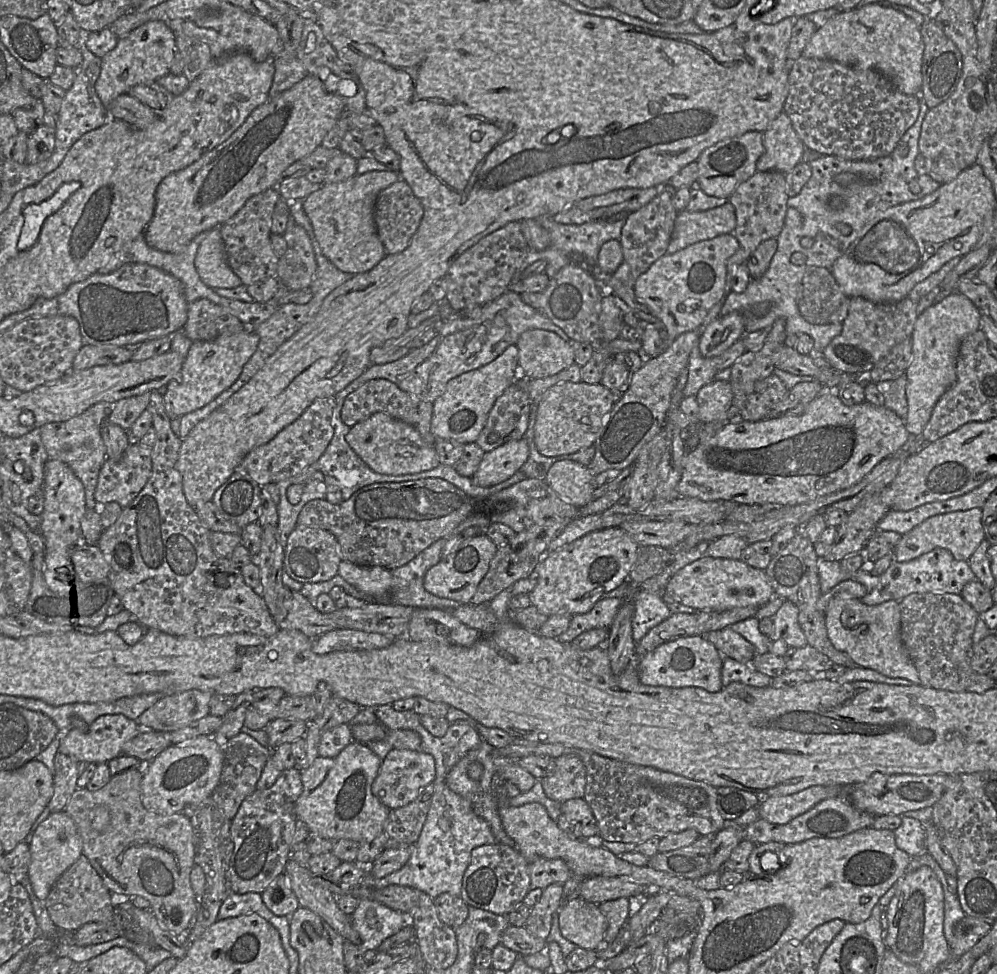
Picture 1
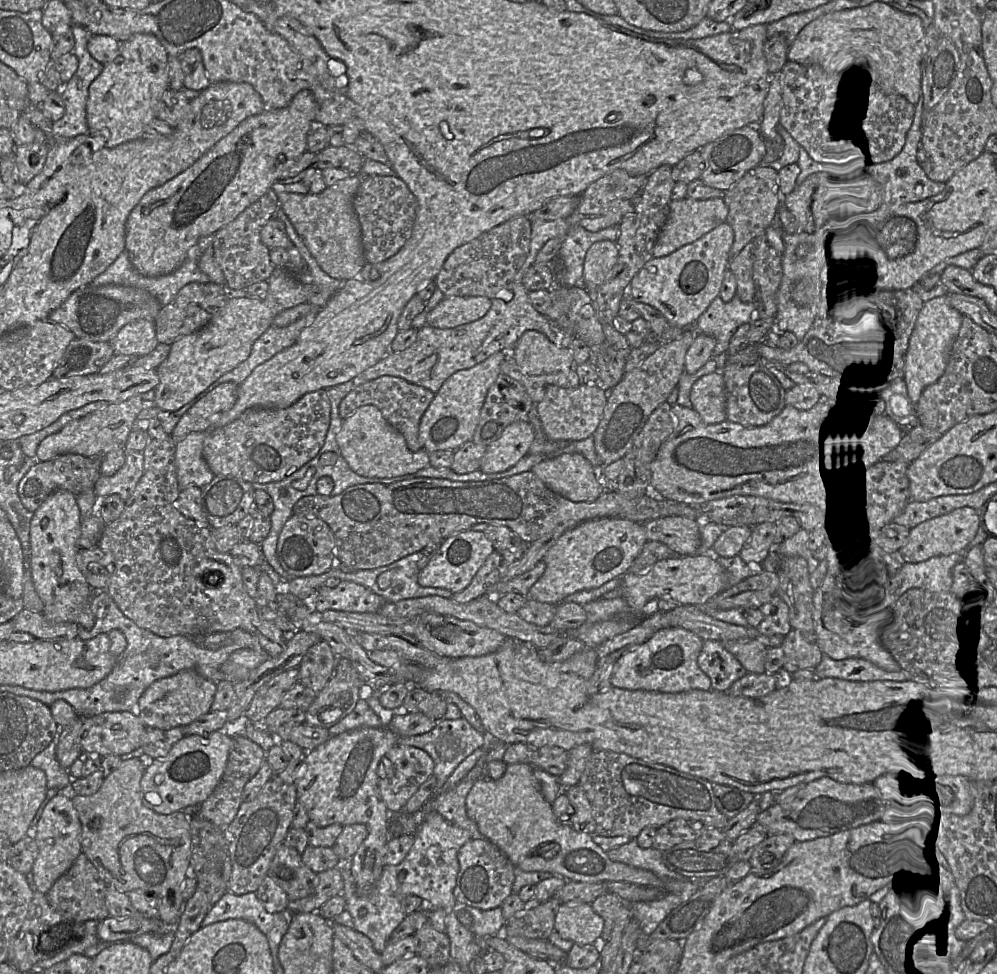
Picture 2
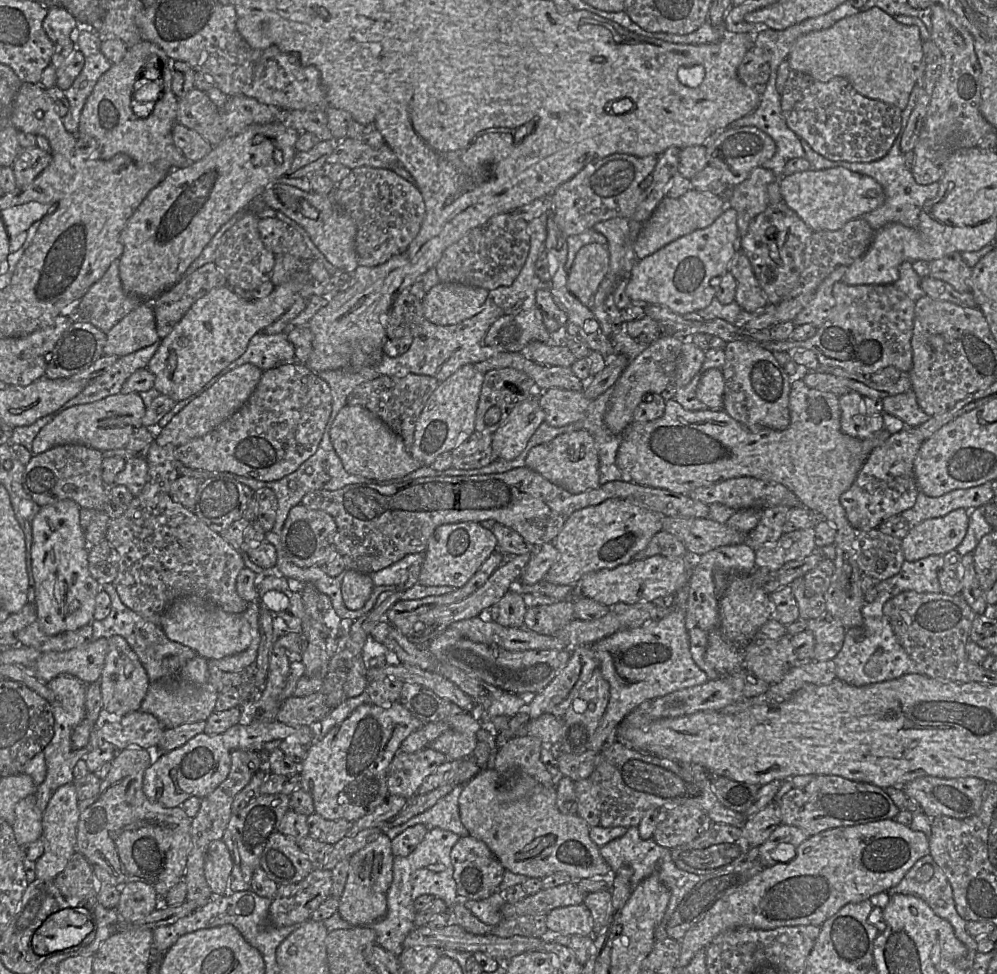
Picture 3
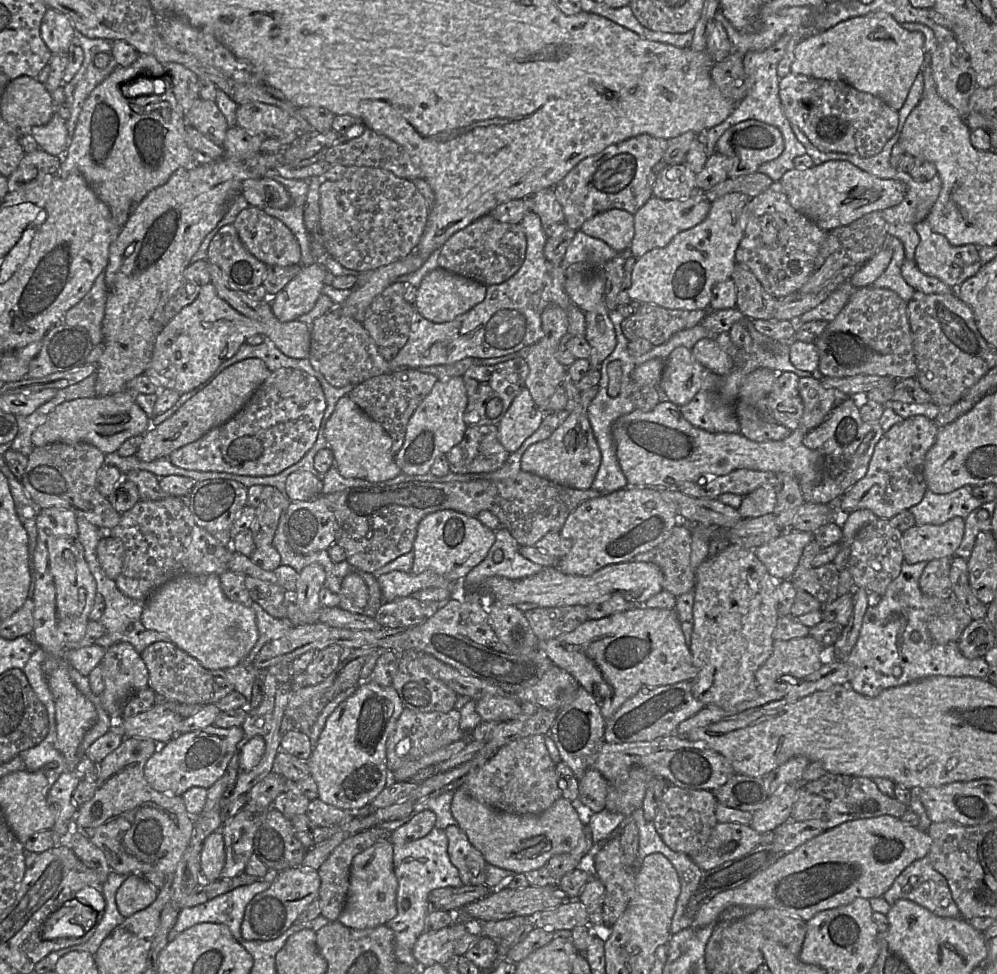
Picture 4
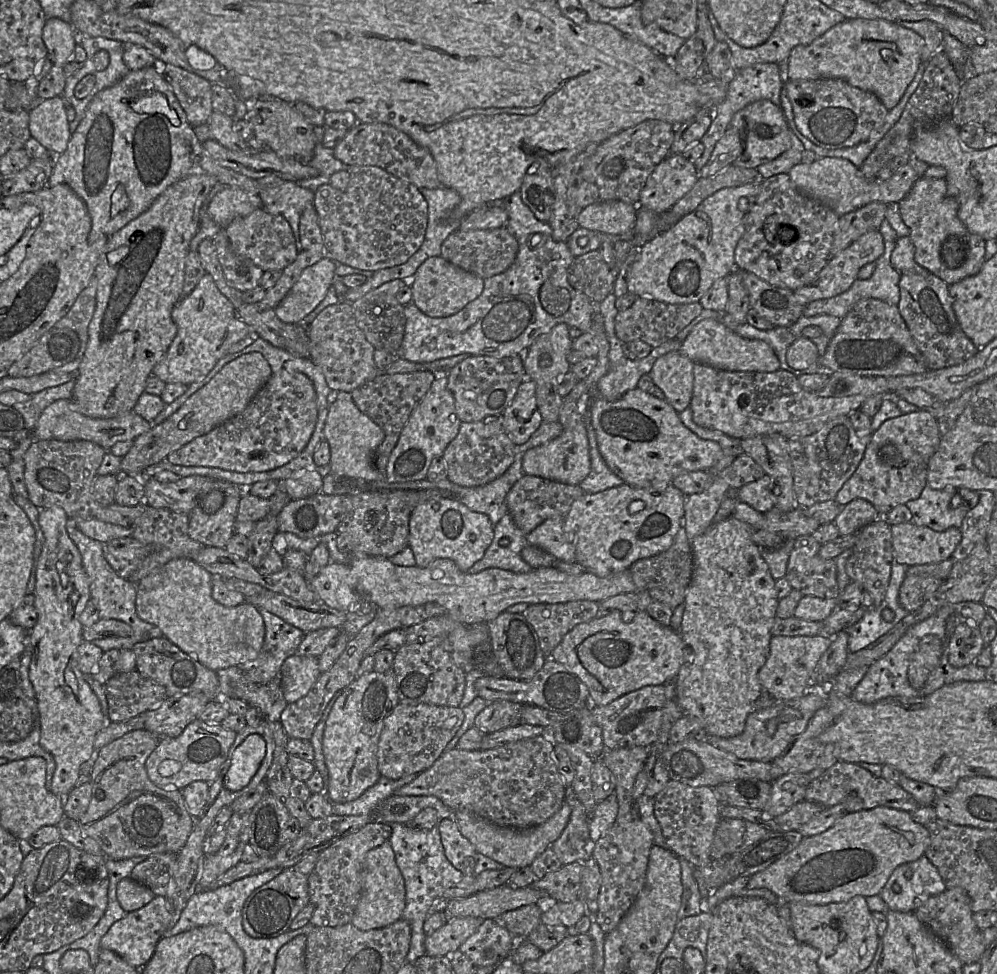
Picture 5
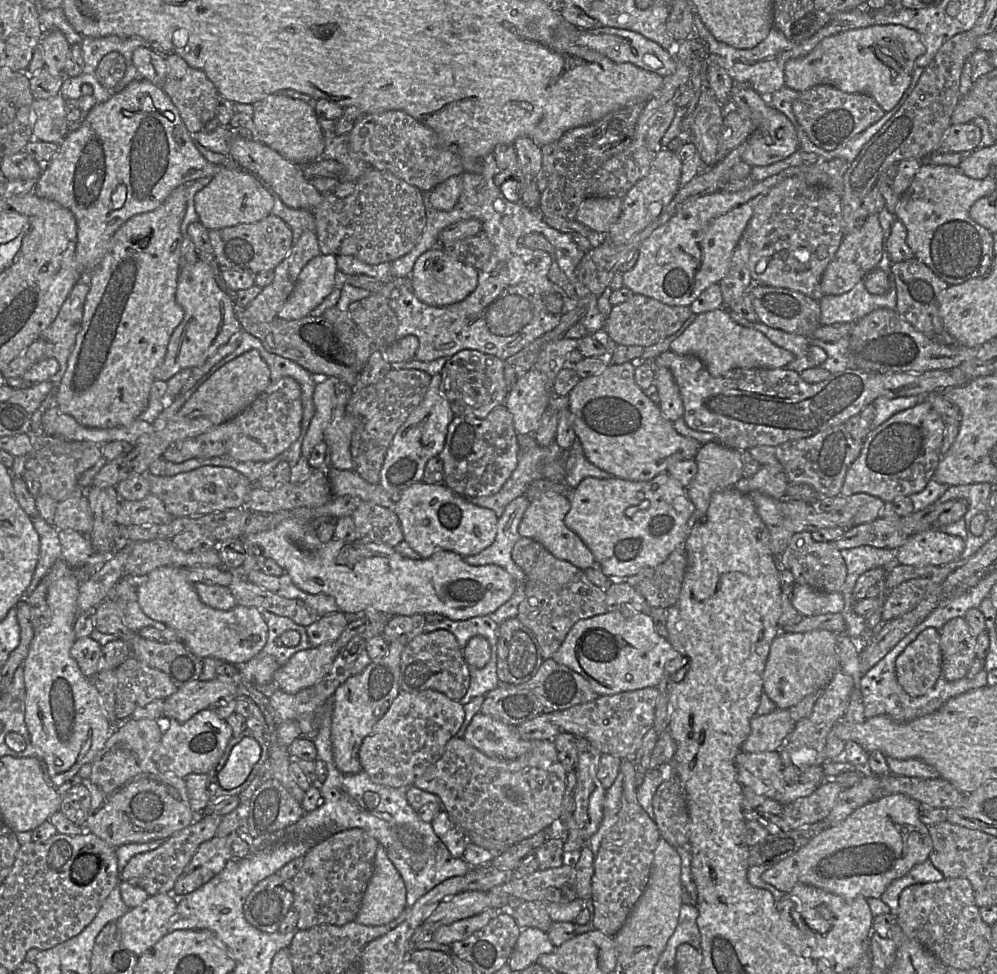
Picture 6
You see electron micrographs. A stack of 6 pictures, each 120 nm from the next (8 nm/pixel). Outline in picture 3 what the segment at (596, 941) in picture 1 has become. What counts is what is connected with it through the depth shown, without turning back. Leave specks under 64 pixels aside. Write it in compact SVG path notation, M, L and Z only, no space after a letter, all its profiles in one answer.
M583 903L551 910L547 913L546 926L548 932L566 936L593 935L593 918Z

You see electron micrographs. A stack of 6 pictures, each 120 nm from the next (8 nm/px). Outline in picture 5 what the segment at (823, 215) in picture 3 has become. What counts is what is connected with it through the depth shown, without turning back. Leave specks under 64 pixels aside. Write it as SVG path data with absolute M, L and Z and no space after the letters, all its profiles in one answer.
M818 158L812 163L800 163L787 173L794 186L803 194L826 205L839 217L869 203L899 203L920 177L910 164L900 168L887 180L867 179L859 168L842 158Z

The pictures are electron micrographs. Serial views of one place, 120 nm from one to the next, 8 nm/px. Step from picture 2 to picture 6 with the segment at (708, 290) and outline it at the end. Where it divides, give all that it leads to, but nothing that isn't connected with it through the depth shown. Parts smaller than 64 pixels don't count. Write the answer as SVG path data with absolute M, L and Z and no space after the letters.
M841 158L819 160L813 165L787 168L739 191L717 191L687 202L641 244L636 264L623 275L625 287L634 294L650 297L670 306L690 306L704 290L712 284L718 284L728 273L733 251L742 238L756 205L776 184L789 177L801 177L801 168L821 168L831 176L842 176L849 165Z

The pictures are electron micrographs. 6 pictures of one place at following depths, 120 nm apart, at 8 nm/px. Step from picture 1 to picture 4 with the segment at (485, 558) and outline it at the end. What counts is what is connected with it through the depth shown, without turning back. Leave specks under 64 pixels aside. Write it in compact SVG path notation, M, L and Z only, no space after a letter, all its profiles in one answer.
M453 510L431 513L418 525L413 543L414 560L410 573L418 575L430 570L458 589L466 575L485 559L495 539L495 532L484 526L476 517Z

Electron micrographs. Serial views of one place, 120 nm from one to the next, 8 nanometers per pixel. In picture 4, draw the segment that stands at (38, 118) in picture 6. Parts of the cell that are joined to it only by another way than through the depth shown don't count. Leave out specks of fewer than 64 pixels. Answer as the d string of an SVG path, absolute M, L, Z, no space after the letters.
M56 112L47 124L34 126L29 132L40 149L54 156L62 157L70 143L66 121Z

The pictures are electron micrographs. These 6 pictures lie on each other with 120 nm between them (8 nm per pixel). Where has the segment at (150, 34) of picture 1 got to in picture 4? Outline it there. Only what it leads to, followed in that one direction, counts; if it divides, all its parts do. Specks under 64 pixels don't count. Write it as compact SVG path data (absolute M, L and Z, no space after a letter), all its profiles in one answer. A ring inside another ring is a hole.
M140 54L137 60L128 67L120 67L99 85L97 85L84 101L76 128L69 146L62 156L58 175L66 178L72 173L79 173L93 189L98 198L110 209L117 224L124 226L133 209L155 188L165 184L178 170L197 165L193 151L185 138L187 121L185 111L167 81L163 64L152 55ZM138 76L150 76L163 79L165 91L162 94L149 94L136 98L128 98L123 94L123 86L129 85Z

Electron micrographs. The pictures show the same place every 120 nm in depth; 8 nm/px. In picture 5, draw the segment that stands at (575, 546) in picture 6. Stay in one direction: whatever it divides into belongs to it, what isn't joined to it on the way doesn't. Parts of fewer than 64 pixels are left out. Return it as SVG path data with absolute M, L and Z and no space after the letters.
M564 518L545 520L526 535L528 544L536 546L558 561L575 562L574 536L563 531Z

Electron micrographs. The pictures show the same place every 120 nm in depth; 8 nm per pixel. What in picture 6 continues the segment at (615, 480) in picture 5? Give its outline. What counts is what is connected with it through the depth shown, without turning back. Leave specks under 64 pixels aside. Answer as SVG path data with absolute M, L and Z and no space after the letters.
M578 437L572 447L566 452L565 469L566 477L564 482L570 489L576 488L586 477L599 479L614 477L588 461Z

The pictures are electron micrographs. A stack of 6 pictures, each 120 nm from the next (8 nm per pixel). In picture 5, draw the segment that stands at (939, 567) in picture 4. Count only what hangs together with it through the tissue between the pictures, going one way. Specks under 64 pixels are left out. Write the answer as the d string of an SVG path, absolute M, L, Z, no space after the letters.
M907 575L899 590L899 602L912 612L920 608L942 583L943 579L934 576Z

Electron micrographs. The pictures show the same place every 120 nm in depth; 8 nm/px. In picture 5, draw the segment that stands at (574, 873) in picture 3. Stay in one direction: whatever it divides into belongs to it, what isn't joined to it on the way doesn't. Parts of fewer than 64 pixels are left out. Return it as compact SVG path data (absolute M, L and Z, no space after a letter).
M563 802L561 808L544 823L526 829L501 827L469 812L453 812L459 831L474 847L477 854L495 860L504 867L521 869L530 866L533 860L543 853L560 837L571 815L571 807Z

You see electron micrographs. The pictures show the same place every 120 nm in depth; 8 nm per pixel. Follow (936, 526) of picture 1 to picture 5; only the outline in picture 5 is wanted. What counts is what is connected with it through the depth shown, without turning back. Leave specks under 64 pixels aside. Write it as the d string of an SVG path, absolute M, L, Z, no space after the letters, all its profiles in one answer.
M913 522L891 525L891 532L894 559L908 566L947 560L962 540L959 528L938 532Z

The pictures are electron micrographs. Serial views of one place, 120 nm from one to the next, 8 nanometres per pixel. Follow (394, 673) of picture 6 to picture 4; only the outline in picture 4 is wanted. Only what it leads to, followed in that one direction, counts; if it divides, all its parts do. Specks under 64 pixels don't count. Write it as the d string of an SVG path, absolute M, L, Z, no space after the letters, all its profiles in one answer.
M362 681L355 692L328 717L310 758L310 776L318 786L318 798L345 811L361 809L389 784L386 744L404 706L391 686Z

